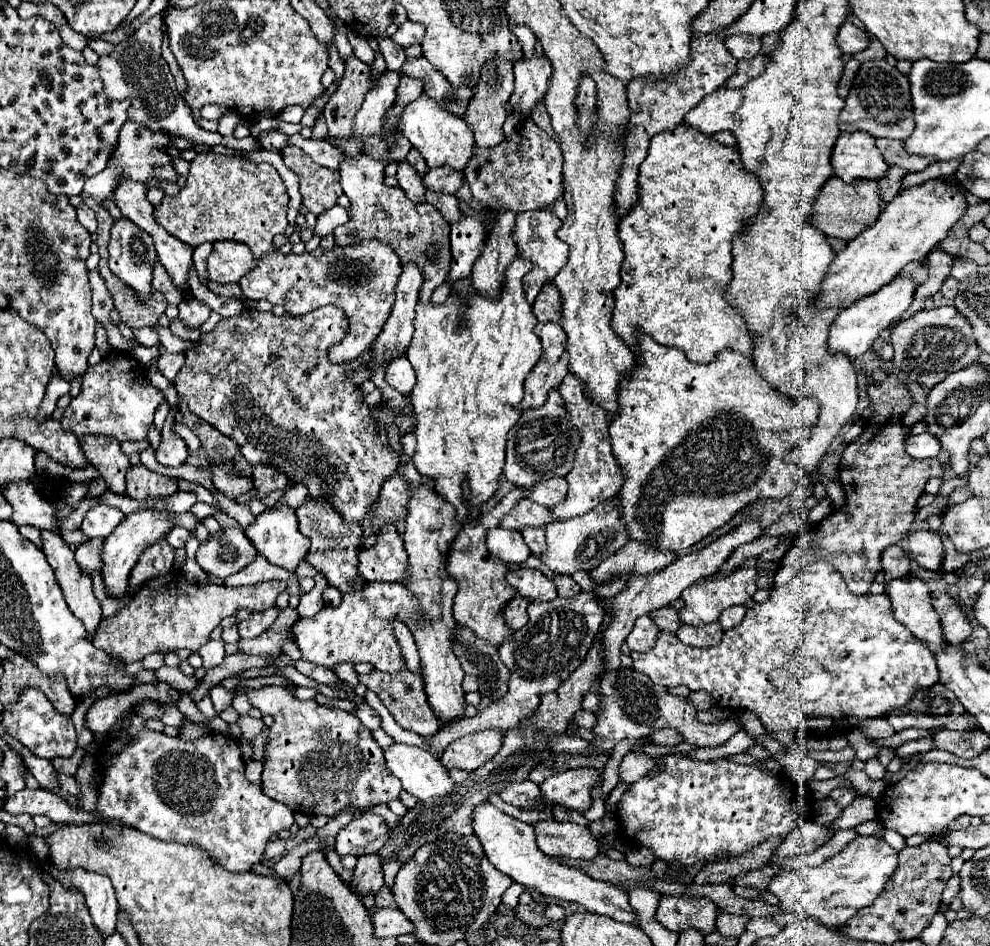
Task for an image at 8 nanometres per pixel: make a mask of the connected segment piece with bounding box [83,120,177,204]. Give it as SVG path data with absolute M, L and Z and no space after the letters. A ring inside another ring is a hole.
M131 120L125 122L125 126L119 132L119 142L117 142L117 150L113 154L113 158L109 160L107 168L103 172L99 172L97 176L91 176L85 182L85 192L95 198L99 204L103 204L105 198L113 198L113 190L115 186L121 182L121 178L133 178L137 182L147 182L149 178L157 176L157 178L165 178L165 180L175 180L177 172L171 164L171 156L163 152L165 146L171 144L171 138L165 136L163 132L151 132L145 126L133 124Z

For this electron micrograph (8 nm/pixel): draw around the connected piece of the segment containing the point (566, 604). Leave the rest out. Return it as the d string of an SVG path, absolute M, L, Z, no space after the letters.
M579 592L571 598L557 596L551 602L531 602L527 614L529 622L499 646L499 656L511 674L507 694L493 700L487 708L481 708L473 718L461 716L443 724L433 736L425 738L425 742L433 750L443 752L453 740L465 734L483 730L509 732L517 728L521 720L533 716L539 706L541 694L559 688L559 684L585 660L585 654L591 648L593 638L597 636L599 626L605 618L605 610L599 606L599 600L593 592Z

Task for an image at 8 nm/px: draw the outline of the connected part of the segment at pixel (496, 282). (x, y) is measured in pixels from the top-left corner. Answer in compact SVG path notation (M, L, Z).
M499 212L497 220L491 224L491 232L485 250L473 266L473 286L477 292L487 296L497 296L501 290L501 280L505 268L517 256L517 244L513 240L515 212Z

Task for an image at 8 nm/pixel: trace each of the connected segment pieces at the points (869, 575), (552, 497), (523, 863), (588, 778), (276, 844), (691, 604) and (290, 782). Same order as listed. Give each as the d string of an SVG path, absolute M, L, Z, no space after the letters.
M877 370L869 380L869 398L871 398L875 416L867 422L863 434L857 440L853 440L841 454L839 478L841 478L841 484L845 488L845 496L847 496L847 500L845 500L847 512L829 514L819 524L815 524L815 528L811 526L809 532L799 536L799 540L791 546L791 550L781 560L779 572L775 574L775 586L783 586L793 568L805 568L813 562L827 562L827 564L835 566L837 572L841 572L847 588L853 594L859 594L859 596L867 594L871 582L875 580L875 574L881 570L881 552L887 546L899 542L901 536L911 528L911 524L915 520L917 500L923 494L927 480L931 476L943 474L943 466L939 460L935 460L935 458L933 460L915 460L905 454L903 444L905 444L905 438L909 436L909 430L901 428L901 418L913 402L909 400L907 390L903 388L903 380L899 380L895 374L887 374L885 370Z
M549 478L525 488L525 496L545 508L559 504L565 498L565 480L563 478Z
M483 802L483 804L477 804L471 814L471 828L473 828L473 834L479 838L489 862L497 870L507 874L511 880L523 884L529 890L537 890L545 896L581 904L589 912L605 914L617 922L637 924L635 912L631 910L631 904L629 904L629 894L625 890L621 890L609 882L593 880L587 874L579 872L577 868L569 868L569 866L557 864L551 858L547 858L543 852L539 852L539 848L535 844L535 834L533 834L531 824L521 822L521 820L501 812L493 804Z
M573 768L547 776L541 784L541 804L561 804L585 814L593 800L589 796L593 784L599 780L599 770Z
M283 838L271 840L271 842L267 842L267 848L265 848L265 860L271 860L275 856L281 856L283 852L285 852L285 840Z
M737 568L735 572L731 572L725 578L709 576L707 580L701 580L699 584L685 588L681 594L681 598L685 600L685 608L681 610L681 622L689 624L693 628L701 628L705 624L717 622L719 616L723 614L723 610L727 610L729 606L745 604L747 600L753 598L753 594L757 592L757 580L759 580L757 568Z
M263 686L259 690L235 690L235 694L247 694L251 704L257 706L263 714L273 716L273 726L267 728L265 760L261 774L261 788L265 796L285 804L293 812L305 812L307 816L325 814L333 818L341 808L355 806L377 806L397 800L401 792L401 782L385 766L385 756L381 746L375 742L373 734L361 724L355 714L349 714L339 708L327 708L315 700L301 702L289 694L283 686Z

